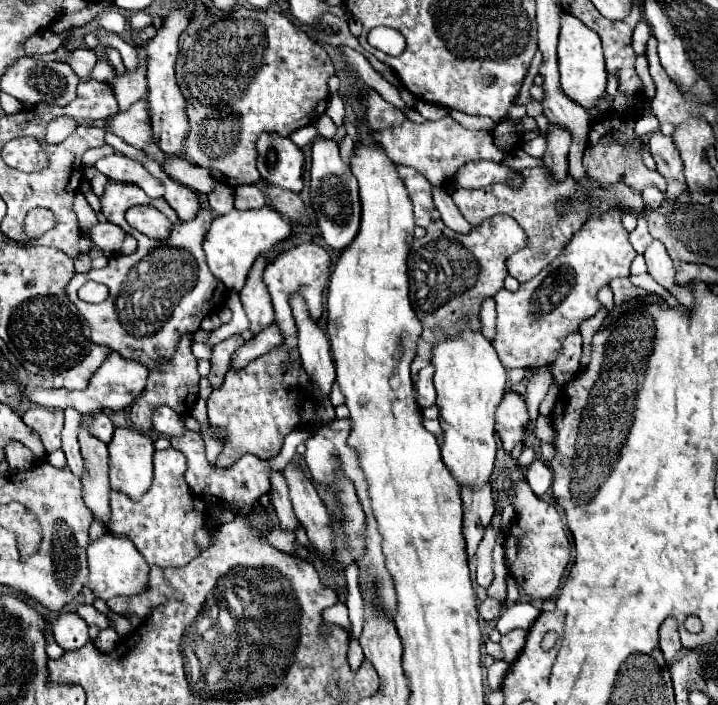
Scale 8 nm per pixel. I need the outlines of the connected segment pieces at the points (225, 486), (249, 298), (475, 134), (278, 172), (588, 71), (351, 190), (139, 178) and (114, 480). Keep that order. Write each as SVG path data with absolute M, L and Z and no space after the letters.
M297 429L288 434L285 437L281 452L269 460L261 460L253 454L245 454L235 466L231 468L217 468L217 466L211 466L205 458L205 444L203 444L203 438L199 432L191 432L187 430L183 434L183 438L171 438L171 446L179 452L183 452L187 456L187 472L185 472L185 480L189 484L189 488L195 492L195 494L211 494L219 500L223 500L225 504L233 506L239 514L247 516L249 522L253 526L261 526L261 524L267 524L269 520L269 514L259 510L259 496L261 494L267 494L271 490L271 482L269 482L269 476L271 472L281 472L287 464L295 457L297 446L305 443L305 441L311 435L310 431L306 429Z
M261 254L255 260L255 264L247 276L243 290L239 292L239 298L241 298L241 304L243 304L247 318L251 322L253 334L259 334L259 330L263 330L265 326L269 326L273 322L273 304L271 304L267 286L263 282L265 266L267 266L265 256Z
M449 114L437 122L427 120L425 124L415 124L411 120L405 120L401 126L393 130L381 130L373 134L375 140L383 146L387 156L399 164L399 166L411 166L417 172L421 172L433 186L441 186L453 180L457 170L471 162L471 160L493 160L501 162L505 156L503 150L499 150L493 144L491 132L483 130L467 130L461 124L457 124Z
M263 134L257 142L257 170L263 180L283 190L301 192L303 188L303 152L277 134Z
M565 12L561 18L557 56L559 56L559 74L561 74L559 84L561 84L563 94L567 94L571 100L579 102L583 108L597 106L597 102L605 94L605 86L607 86L601 38L597 36L597 32L587 28L579 18Z
M319 138L313 142L313 154L311 154L311 202L317 212L317 224L321 230L321 236L331 248L343 250L355 234L359 232L359 220L361 220L361 204L357 194L357 180L351 174L349 164L345 164L339 156L339 146L333 140Z
M111 154L107 158L97 160L95 168L101 174L105 174L109 180L127 182L127 184L135 184L135 186L143 188L145 194L149 194L151 198L163 198L163 194L165 194L163 182L153 178L141 162L135 162L135 160L127 158L127 156Z
M117 428L113 432L109 448L109 468L111 468L111 488L115 492L123 492L131 500L139 500L151 486L151 474L153 474L153 442L131 430L131 428Z

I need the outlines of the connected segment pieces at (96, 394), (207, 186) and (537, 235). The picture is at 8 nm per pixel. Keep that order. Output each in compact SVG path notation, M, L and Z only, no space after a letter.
M111 352L105 362L99 366L99 370L93 374L93 378L89 380L89 386L87 390L83 392L65 392L65 390L45 390L45 388L37 388L29 394L29 400L39 404L39 406L45 406L45 408L75 408L79 410L81 414L93 414L93 412L103 412L103 410L125 410L127 406L131 406L139 394L143 392L145 384L147 384L147 368L139 362L131 362L131 360L125 360L125 358L119 358L119 354Z
M165 156L163 170L173 180L189 186L197 194L209 194L219 186L219 182L211 176L209 170L205 170L201 166L195 166L195 164L189 164L187 160L181 160L181 158L167 158Z
M541 166L523 168L523 170L517 170L517 174L523 176L521 188L513 188L507 182L497 182L497 184L491 184L487 188L477 188L477 190L457 188L451 198L459 206L461 214L467 218L467 222L473 226L481 224L483 220L487 220L489 216L495 216L495 214L507 214L517 220L517 224L527 234L527 244L523 250L515 252L507 260L507 270L519 282L531 280L547 264L551 264L557 258L557 254L565 248L565 244L571 240L575 230L579 230L579 226L587 220L590 203L587 200L583 201L583 198L596 198L589 194L597 194L597 196L605 194L605 198L599 198L603 204L617 206L623 202L619 198L619 194L615 194L613 186L608 192L607 188L601 188L598 182L589 177L579 183L571 180L571 176L565 178L563 182L553 182L549 172Z

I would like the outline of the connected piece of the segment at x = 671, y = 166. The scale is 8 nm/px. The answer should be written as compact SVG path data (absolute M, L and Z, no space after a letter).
M655 130L649 136L649 152L657 162L657 172L665 180L677 180L677 182L685 184L683 162L679 158L679 152L675 150L675 144L673 144L671 136L665 136L659 130Z

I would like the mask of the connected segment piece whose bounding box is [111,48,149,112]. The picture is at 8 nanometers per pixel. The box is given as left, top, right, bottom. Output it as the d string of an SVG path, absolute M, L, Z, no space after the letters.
M139 48L139 70L135 70L133 74L125 72L123 76L115 76L111 80L111 88L115 92L121 112L147 96L149 88L145 82L145 72L147 72L147 58L145 58L145 50Z

